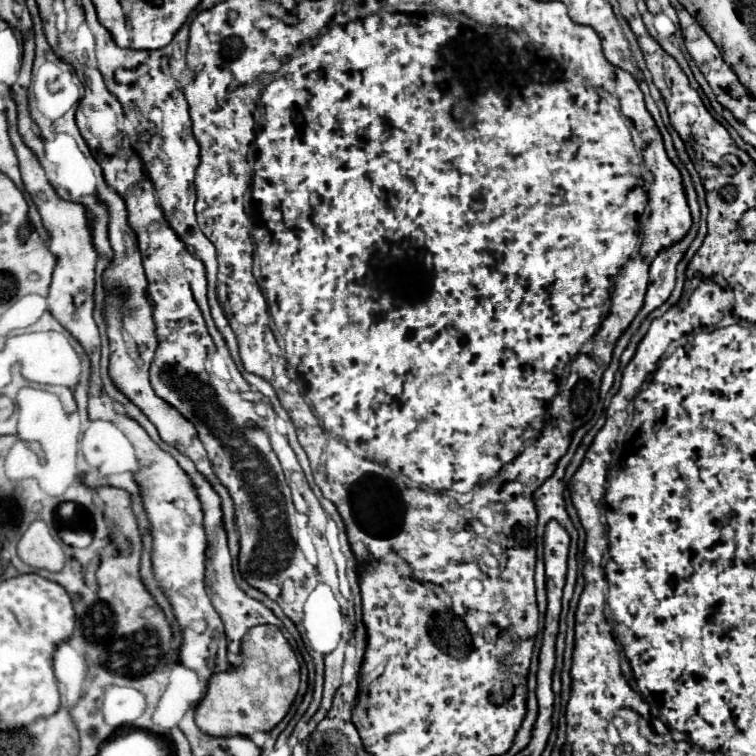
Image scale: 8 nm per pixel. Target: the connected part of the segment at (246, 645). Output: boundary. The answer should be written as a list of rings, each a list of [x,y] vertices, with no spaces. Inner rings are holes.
[[[259,625],[247,631],[243,637],[241,647],[243,663],[239,667],[233,667],[231,671],[217,673],[209,679],[209,691],[201,699],[201,703],[195,709],[195,723],[197,727],[213,737],[235,737],[235,735],[253,735],[257,731],[269,733],[277,723],[283,721],[283,717],[289,713],[301,685],[301,673],[299,673],[299,661],[295,657],[293,647],[283,637],[279,627],[275,625]]]

